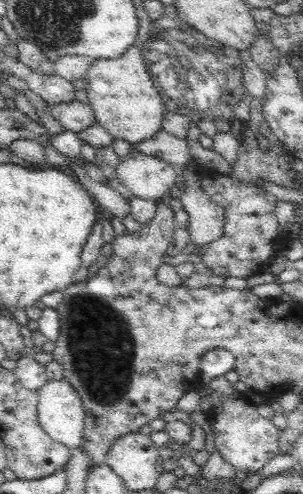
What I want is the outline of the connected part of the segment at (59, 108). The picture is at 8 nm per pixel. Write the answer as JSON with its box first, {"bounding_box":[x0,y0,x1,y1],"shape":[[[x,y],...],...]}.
{"bounding_box":[43,100,95,132],"shape":[[[76,100],[64,104],[48,104],[43,102],[43,106],[48,108],[54,120],[60,122],[65,130],[79,132],[95,125],[94,110],[89,103],[83,104]]]}

